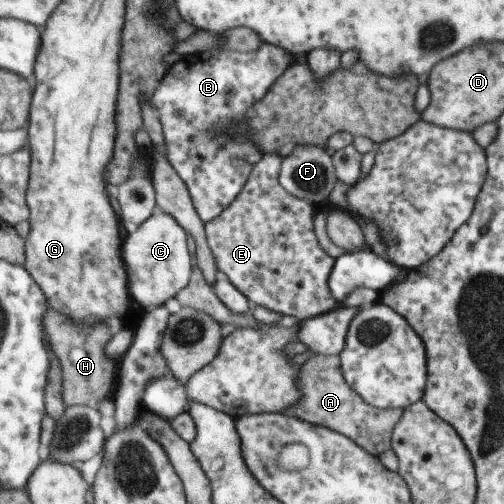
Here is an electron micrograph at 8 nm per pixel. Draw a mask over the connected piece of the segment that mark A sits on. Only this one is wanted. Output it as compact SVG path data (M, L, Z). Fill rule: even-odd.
M338 355L311 356L299 368L300 400L285 410L283 414L327 426L327 428L351 438L351 442L355 442L357 446L376 457L389 448L394 426L402 416L401 409L380 409L365 404L343 378Z

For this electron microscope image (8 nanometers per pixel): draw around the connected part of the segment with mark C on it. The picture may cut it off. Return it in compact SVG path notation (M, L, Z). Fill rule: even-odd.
M155 211L132 233L125 234L122 244L124 269L128 270L128 287L137 310L151 310L163 306L165 300L175 298L189 284L189 256L185 246L185 232L171 215Z

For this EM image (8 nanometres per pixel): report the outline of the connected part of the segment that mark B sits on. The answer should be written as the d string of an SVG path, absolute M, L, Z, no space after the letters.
M261 43L249 52L219 51L183 56L170 66L154 91L151 102L165 141L166 161L183 181L191 204L203 224L217 217L238 196L255 164L261 160L262 152L256 147L255 140L244 137L236 129L236 123L246 116L254 103L262 100L268 89L289 68L290 55L280 46Z

